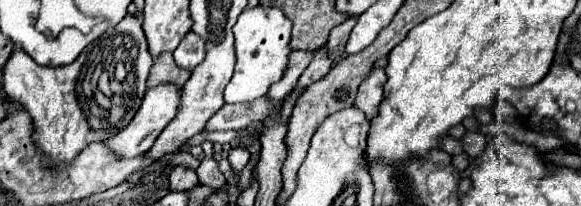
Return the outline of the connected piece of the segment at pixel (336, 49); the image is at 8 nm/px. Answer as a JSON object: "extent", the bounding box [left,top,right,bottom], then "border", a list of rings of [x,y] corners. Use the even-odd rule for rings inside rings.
{"extent":[327,16,357,60],"border":[[[353,16],[353,18],[349,18],[345,24],[339,24],[337,28],[331,30],[331,34],[329,34],[329,42],[327,42],[327,48],[329,48],[329,56],[331,56],[331,60],[337,60],[337,58],[343,56],[343,50],[345,50],[347,38],[349,38],[349,34],[351,34],[355,22],[357,22],[357,18]]]}

